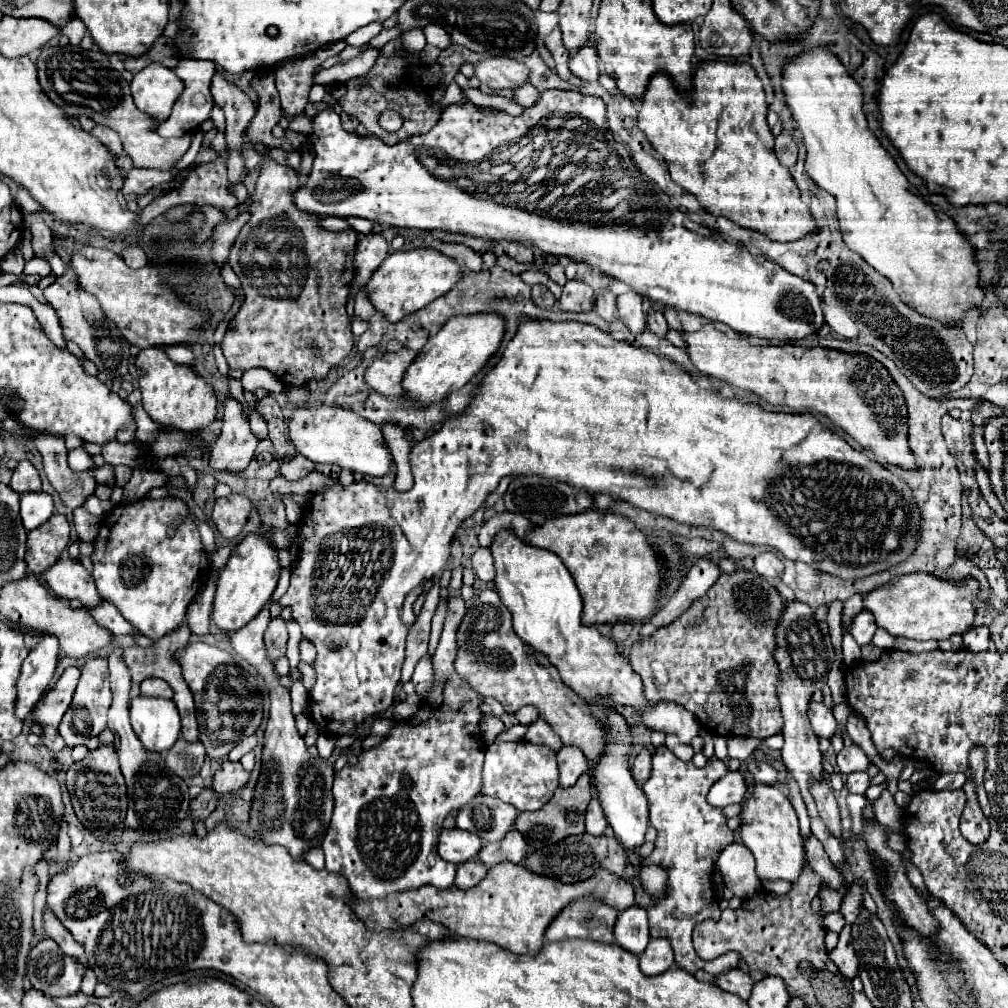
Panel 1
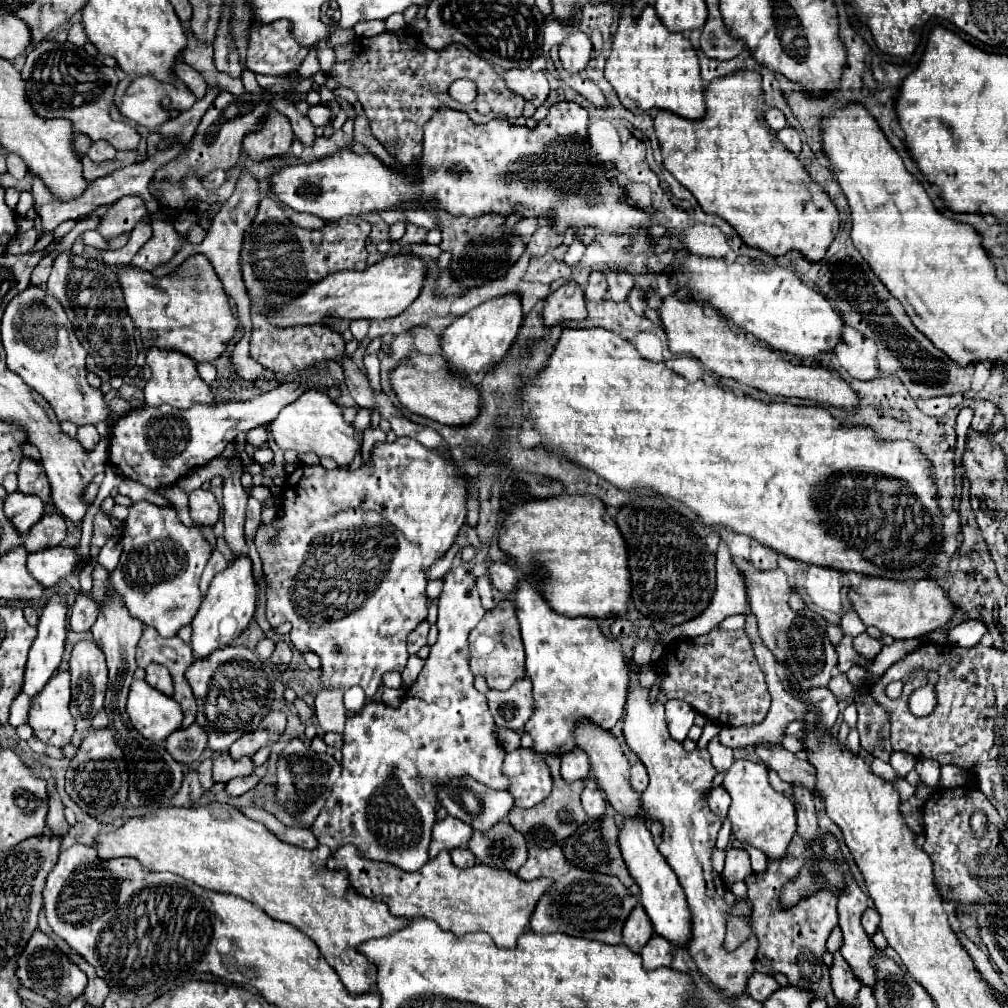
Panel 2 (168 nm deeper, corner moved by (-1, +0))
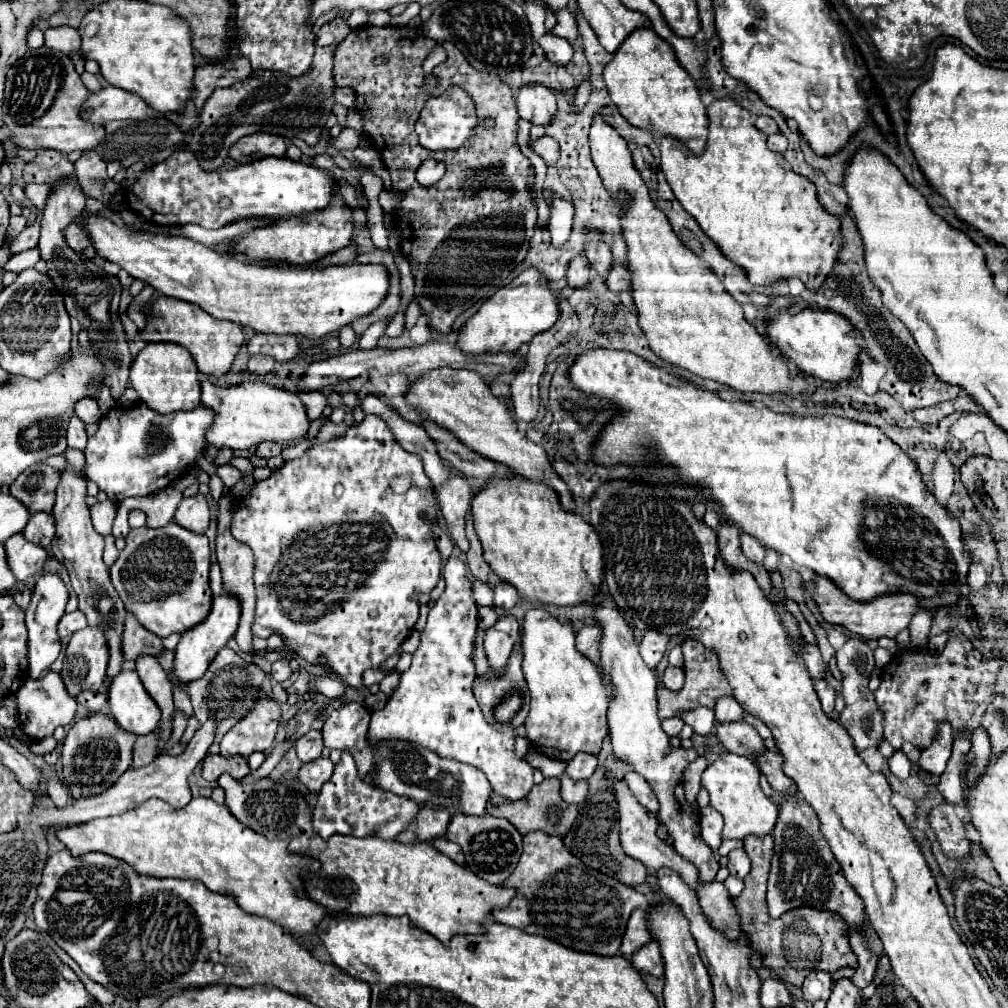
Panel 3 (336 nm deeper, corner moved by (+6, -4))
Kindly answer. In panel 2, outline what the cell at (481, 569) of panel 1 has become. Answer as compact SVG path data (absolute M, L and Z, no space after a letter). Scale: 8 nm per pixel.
M495 560L491 562L489 566L489 578L491 578L491 584L499 590L499 592L511 592L515 590L517 582L519 582L519 570L515 570L511 564L507 562L501 562L501 560Z

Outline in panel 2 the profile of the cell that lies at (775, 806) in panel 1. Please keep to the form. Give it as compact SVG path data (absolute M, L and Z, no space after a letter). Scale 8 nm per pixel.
M735 760L725 774L723 788L731 794L729 820L733 824L733 836L743 844L759 848L773 862L781 862L797 830L797 810L787 794L779 794L769 786L767 766L751 760Z

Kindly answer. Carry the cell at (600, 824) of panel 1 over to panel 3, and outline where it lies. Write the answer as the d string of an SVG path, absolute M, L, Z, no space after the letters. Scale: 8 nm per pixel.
M562 774L560 782L562 782L560 792L562 792L564 802L568 802L568 804L582 804L584 802L584 798L588 794L588 782L586 780L572 780L566 774Z

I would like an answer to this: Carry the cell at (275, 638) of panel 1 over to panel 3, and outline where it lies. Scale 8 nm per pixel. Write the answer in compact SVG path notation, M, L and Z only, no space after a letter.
M276 660L274 664L272 664L272 680L276 680L276 682L286 682L288 678L292 676L292 668L288 666L288 662L286 660Z

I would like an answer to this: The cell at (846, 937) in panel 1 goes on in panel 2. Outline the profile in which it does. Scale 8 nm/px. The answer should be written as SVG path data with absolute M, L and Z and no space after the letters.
M835 952L833 966L831 966L831 988L839 1002L845 1006L855 1006L857 1004L857 992L859 992L859 982L855 982L855 974L847 970L847 962L843 962L843 956Z

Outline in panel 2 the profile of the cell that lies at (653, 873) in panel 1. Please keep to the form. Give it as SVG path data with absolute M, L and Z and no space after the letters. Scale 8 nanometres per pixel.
M627 816L619 824L619 848L627 870L635 884L639 886L639 902L643 904L653 928L663 938L671 940L673 944L685 944L691 936L691 914L685 900L685 894L679 886L675 872L667 866L667 860L659 854L657 846L653 844L653 836L641 816Z

